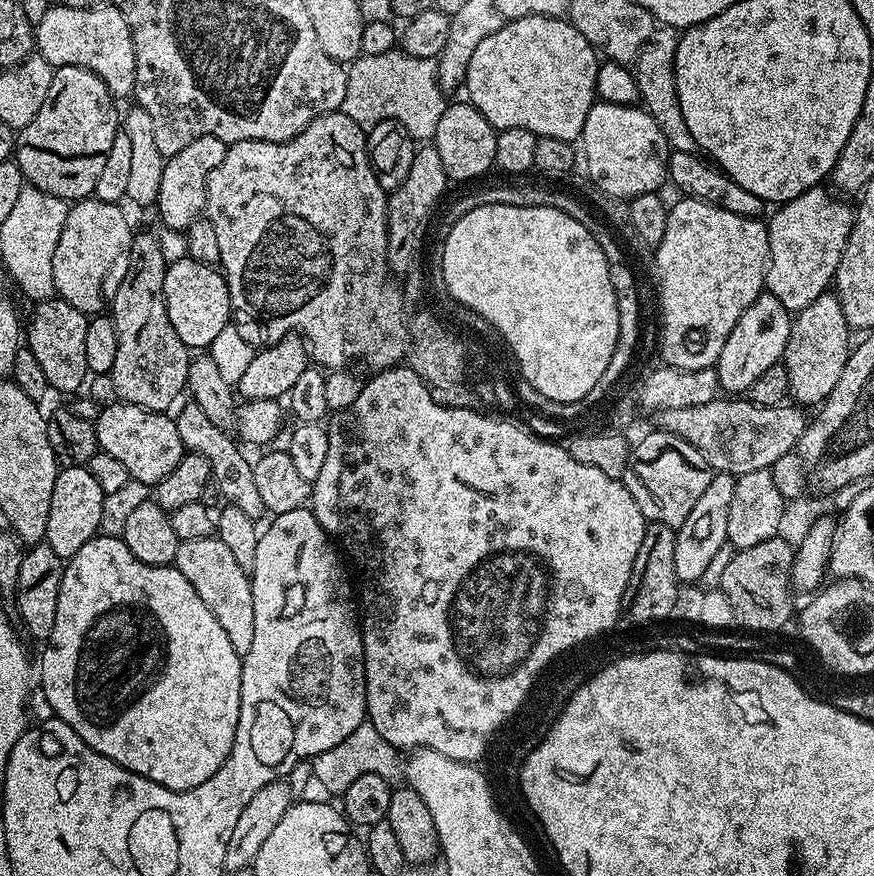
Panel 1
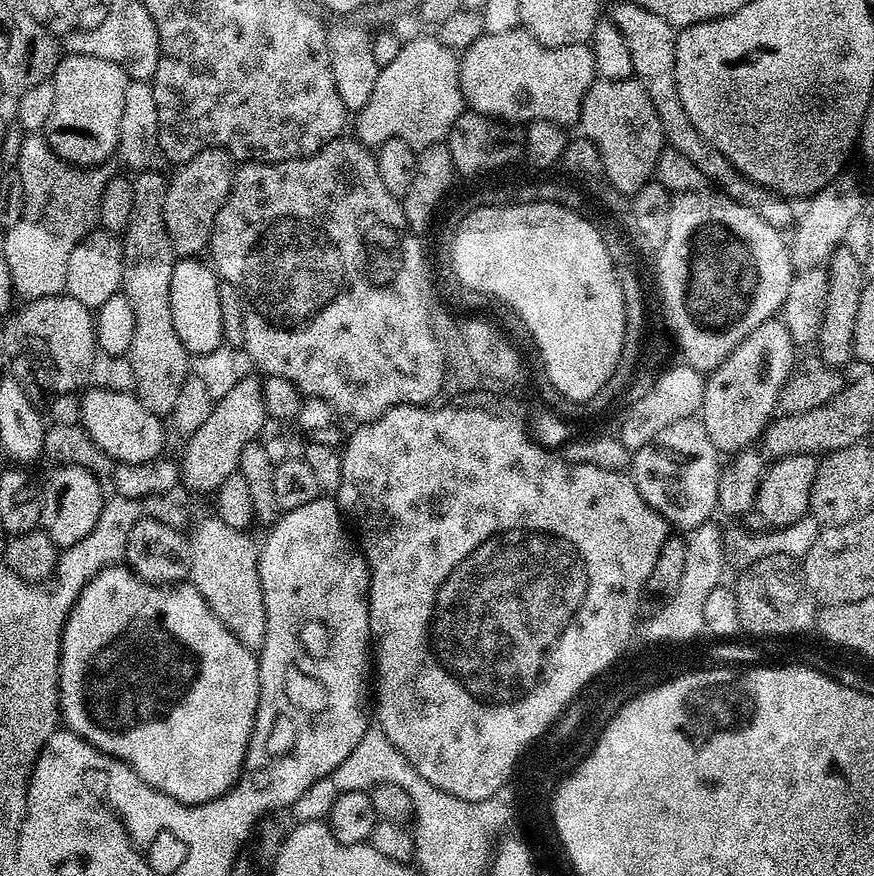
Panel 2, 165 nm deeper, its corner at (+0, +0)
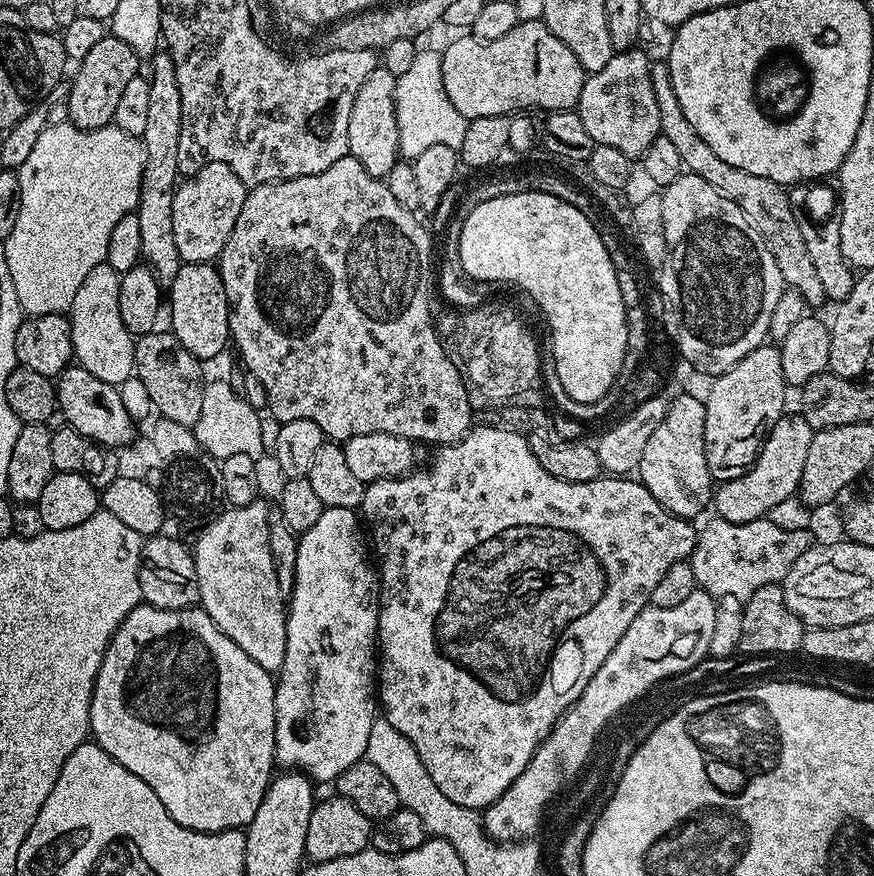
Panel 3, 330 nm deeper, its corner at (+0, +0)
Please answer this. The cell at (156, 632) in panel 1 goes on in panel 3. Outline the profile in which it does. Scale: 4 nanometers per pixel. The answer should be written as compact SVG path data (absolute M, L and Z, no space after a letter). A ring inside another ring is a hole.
M140 603L118 626L118 630L112 635L112 640L104 652L102 666L96 675L92 701L90 702L90 736L95 743L99 744L110 758L122 762L130 774L138 774L154 794L158 794L158 802L166 806L170 818L190 830L199 832L221 832L238 828L247 829L248 823L254 818L258 806L262 806L262 798L266 794L269 784L274 779L276 763L276 681L273 673L262 670L238 642L230 642L218 626L210 619L204 609L199 606L183 608L182 610L162 610L146 603Z

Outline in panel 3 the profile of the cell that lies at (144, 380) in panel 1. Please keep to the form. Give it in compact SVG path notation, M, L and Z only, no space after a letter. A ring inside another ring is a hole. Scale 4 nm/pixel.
M158 50L150 57L152 72L148 76L150 103L148 121L142 137L146 162L140 187L140 204L136 207L138 227L142 233L142 260L151 268L161 285L176 283L181 266L178 246L174 243L174 214L172 195L178 183L178 142L182 138L182 98L178 95L178 74L174 74L174 62L167 50Z

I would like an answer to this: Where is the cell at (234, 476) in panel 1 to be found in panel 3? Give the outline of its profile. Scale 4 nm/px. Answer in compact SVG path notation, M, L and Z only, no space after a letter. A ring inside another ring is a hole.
M157 330L139 337L136 340L136 370L144 383L144 392L148 400L157 408L159 415L181 426L195 429L198 418L202 415L202 394L206 383L206 375L202 369L202 361L190 350L186 350L176 341L168 330Z

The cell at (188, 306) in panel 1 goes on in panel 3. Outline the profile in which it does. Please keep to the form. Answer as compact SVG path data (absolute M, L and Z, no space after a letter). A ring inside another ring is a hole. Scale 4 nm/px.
M181 263L176 283L166 292L166 312L172 315L170 331L176 341L202 362L214 359L224 347L229 347L226 286L222 284L219 267L213 263Z

